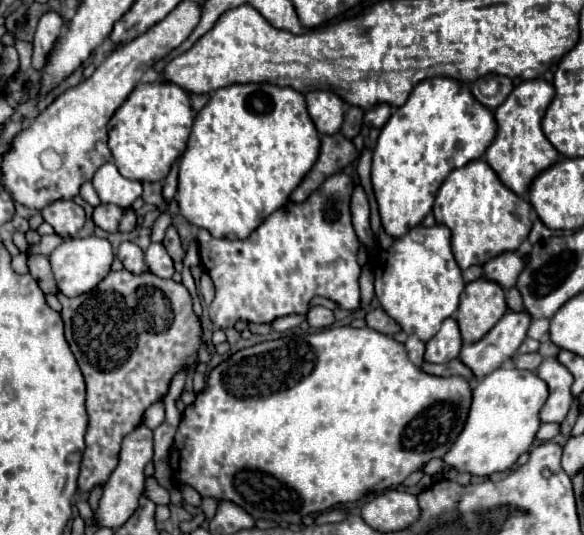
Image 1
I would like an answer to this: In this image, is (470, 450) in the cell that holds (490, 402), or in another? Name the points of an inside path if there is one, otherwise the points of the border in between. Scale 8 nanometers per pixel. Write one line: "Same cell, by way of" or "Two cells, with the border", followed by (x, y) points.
Same cell, by way of (477, 442)

